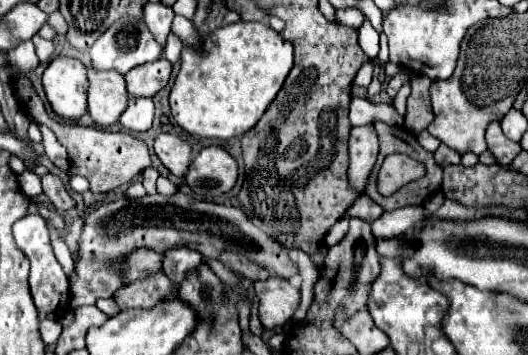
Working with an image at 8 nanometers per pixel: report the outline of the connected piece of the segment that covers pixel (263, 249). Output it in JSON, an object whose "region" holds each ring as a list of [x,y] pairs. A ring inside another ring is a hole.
{"region":[[[177,193],[173,197],[121,197],[113,203],[97,207],[85,219],[79,239],[79,263],[75,265],[75,273],[71,275],[71,307],[75,309],[79,305],[93,305],[99,297],[113,297],[119,285],[123,285],[123,269],[105,267],[107,259],[119,263],[123,261],[123,257],[127,257],[127,253],[131,253],[131,249],[155,249],[157,253],[161,253],[173,245],[195,249],[207,259],[217,259],[223,251],[235,251],[285,279],[299,273],[297,265],[291,261],[283,245],[255,227],[237,207],[193,201],[183,193]]]}

